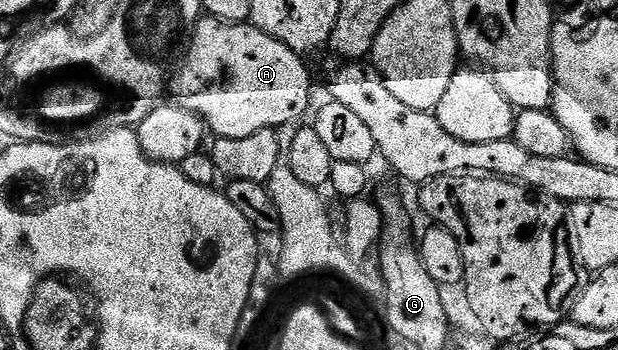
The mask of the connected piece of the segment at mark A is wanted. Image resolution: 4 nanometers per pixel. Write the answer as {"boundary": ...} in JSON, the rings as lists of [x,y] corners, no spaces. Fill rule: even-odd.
{"boundary":[[[209,17],[199,19],[192,28],[192,34],[190,48],[178,72],[175,75],[173,72],[168,87],[171,92],[174,90],[173,98],[196,112],[217,138],[249,137],[260,129],[283,129],[289,123],[297,124],[297,119],[309,109],[310,71],[302,64],[303,56],[276,41],[276,37],[249,22],[223,23]]]}

